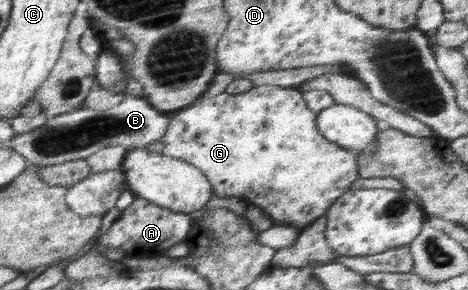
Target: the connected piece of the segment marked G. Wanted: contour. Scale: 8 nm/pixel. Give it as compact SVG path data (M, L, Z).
M262 85L252 87L247 92L238 94L228 94L224 91L210 98L204 97L204 99L180 109L178 114L174 114L170 121L168 121L166 133L160 139L154 141L154 143L150 143L146 149L150 150L150 152L170 155L172 158L179 158L193 163L194 166L197 166L208 176L209 181L213 183L213 190L218 196L240 198L248 205L258 206L264 214L268 214L273 224L294 226L294 229L299 234L300 231L305 230L306 226L309 226L317 218L324 216L337 198L342 197L350 189L350 186L360 179L358 178L357 153L354 150L338 146L335 142L330 142L330 139L326 139L321 131L318 130L317 117L318 111L310 109L310 106L305 101L304 94L297 87L282 88L281 86Z

